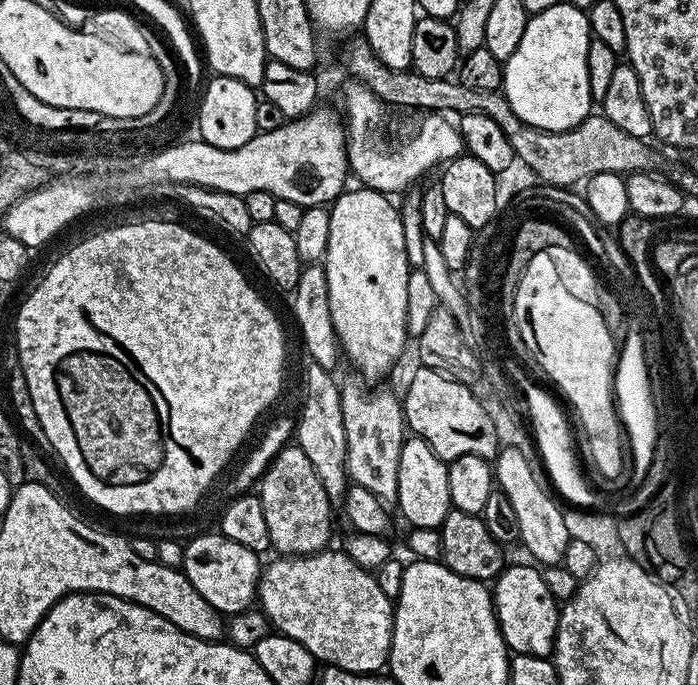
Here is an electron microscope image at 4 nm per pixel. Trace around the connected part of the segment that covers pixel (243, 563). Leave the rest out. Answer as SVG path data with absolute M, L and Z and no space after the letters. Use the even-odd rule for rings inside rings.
M212 530L212 532L204 532L201 536L196 536L192 541L184 544L182 571L186 578L190 578L194 590L198 590L198 594L202 594L202 598L206 598L206 602L210 602L210 606L214 606L221 614L235 614L249 611L257 599L262 571L260 560L261 557L257 553L246 550L246 546L238 546L238 542L226 540L221 532Z

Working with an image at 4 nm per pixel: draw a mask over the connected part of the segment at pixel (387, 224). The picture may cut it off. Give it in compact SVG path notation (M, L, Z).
M356 186L356 189L345 190L336 200L332 201L329 211L329 242L326 259L323 261L324 272L326 276L326 284L329 287L329 306L330 318L333 319L333 330L336 331L336 339L338 348L344 356L348 355L348 360L361 372L359 375L368 382L380 382L384 375L391 370L396 364L396 359L404 352L404 343L410 340L408 331L406 330L406 282L408 281L408 273L410 265L406 258L406 250L404 249L404 235L402 234L402 222L400 221L400 212L391 204L389 197L383 192L376 192L372 188Z

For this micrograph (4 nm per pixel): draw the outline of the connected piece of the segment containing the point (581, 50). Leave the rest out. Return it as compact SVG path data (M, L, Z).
M558 2L550 10L533 12L522 30L522 42L518 50L503 61L504 83L502 91L510 102L514 114L530 126L544 132L565 132L578 126L593 111L594 101L590 94L590 74L588 73L588 51L594 37L588 25L588 13L585 9L576 8L571 2Z

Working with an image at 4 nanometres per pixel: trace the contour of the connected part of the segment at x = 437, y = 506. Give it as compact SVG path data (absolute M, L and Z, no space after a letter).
M409 435L402 446L402 454L398 458L398 494L395 507L409 520L412 528L439 529L443 524L446 514L452 511L452 499L450 498L450 478L448 477L448 464L438 454L434 454L423 436Z

